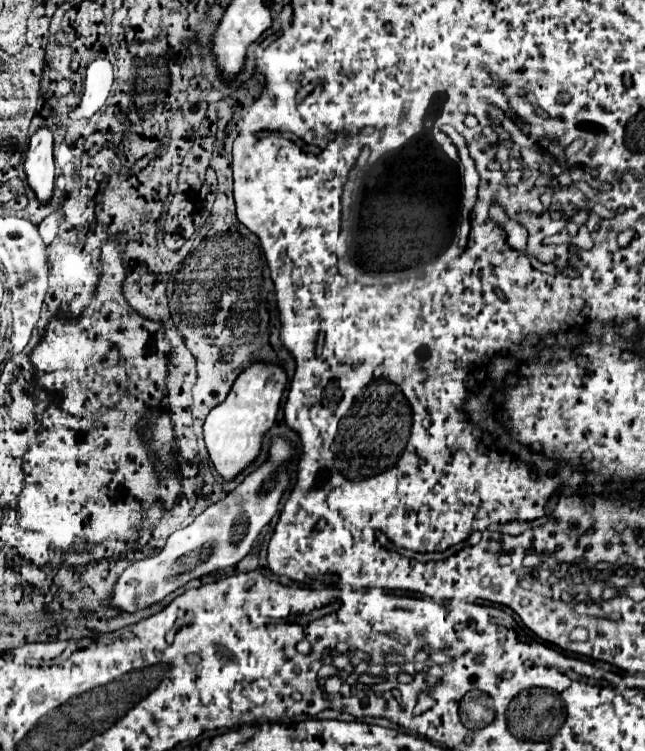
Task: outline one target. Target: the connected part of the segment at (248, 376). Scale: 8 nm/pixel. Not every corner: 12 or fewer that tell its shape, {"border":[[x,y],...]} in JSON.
{"border":[[251,362],[203,424],[215,470],[233,480],[261,450],[287,384]]}

